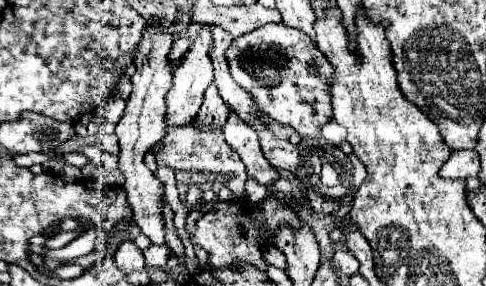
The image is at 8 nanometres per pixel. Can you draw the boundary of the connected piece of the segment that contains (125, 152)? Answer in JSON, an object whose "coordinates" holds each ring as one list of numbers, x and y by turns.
{"coordinates":[[152,24,142,32,142,42,136,52,136,72,132,76,132,94,126,102,124,116,116,124,116,136,120,140,120,172,124,174,124,190,134,212,136,224,142,228,142,234,152,240,152,244,164,244,164,218,160,214,160,198,164,194,162,182,150,172,144,164,144,154,156,146,166,134,166,92,172,88,172,68,168,62,168,52,172,48,172,36,164,32,162,26]]}

